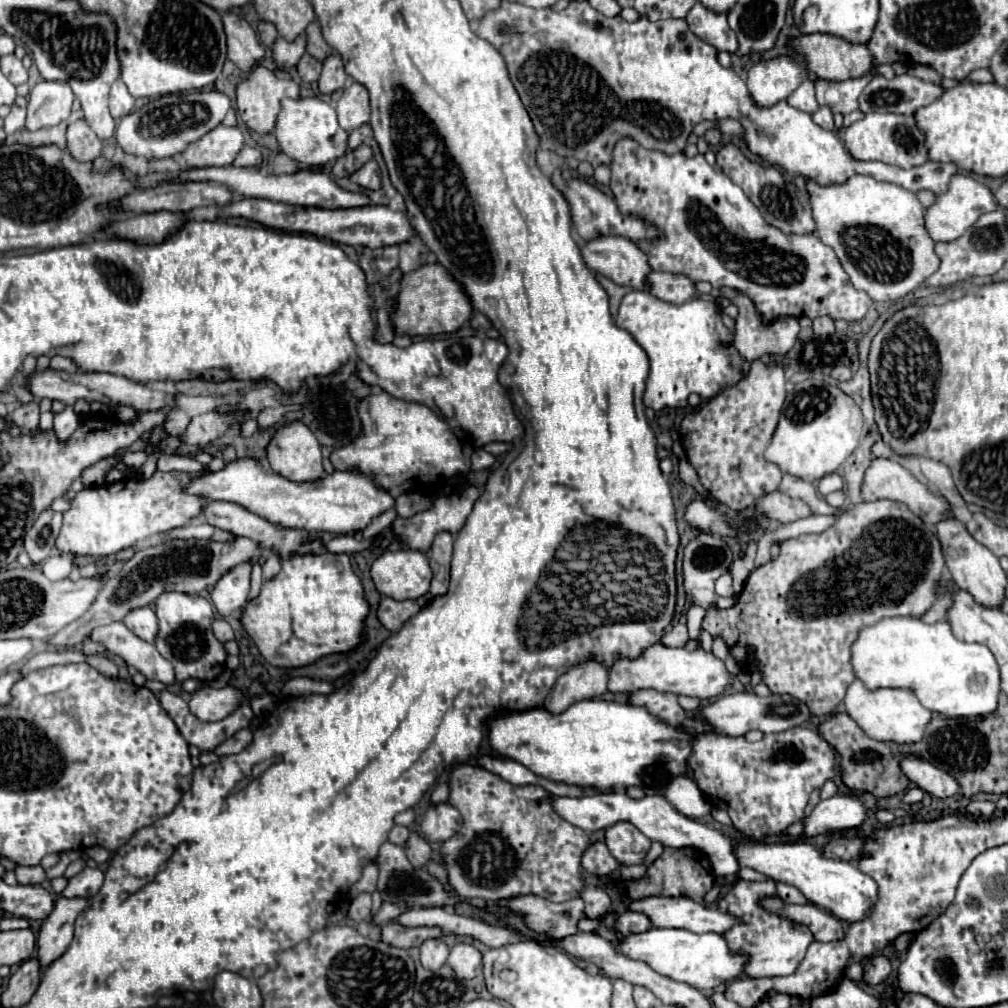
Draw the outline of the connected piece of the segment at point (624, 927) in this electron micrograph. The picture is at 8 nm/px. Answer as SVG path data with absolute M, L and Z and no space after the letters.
M623 912L623 914L617 918L617 922L615 922L615 928L617 928L623 936L627 936L629 932L631 932L631 934L633 934L633 932L647 932L651 926L653 926L651 920L647 920L647 916L637 914L637 912Z

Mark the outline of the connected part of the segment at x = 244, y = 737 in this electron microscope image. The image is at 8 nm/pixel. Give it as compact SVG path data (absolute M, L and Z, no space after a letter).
M245 728L245 730L239 730L235 736L231 736L231 738L227 738L223 744L219 744L213 752L217 754L217 756L227 756L227 754L239 754L249 742L251 742L251 730L249 728Z

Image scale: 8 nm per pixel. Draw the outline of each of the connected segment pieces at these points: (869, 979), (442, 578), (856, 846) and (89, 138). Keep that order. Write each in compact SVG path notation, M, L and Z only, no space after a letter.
M871 956L863 964L863 970L865 970L863 980L871 986L879 986L879 984L887 982L887 978L891 974L891 962L887 956Z
M439 532L429 550L429 560L433 566L433 582L429 592L433 596L443 596L449 588L451 554L453 554L453 536L449 532Z
M841 838L827 844L825 852L827 858L839 858L845 862L855 862L863 856L863 838Z
M81 118L67 128L67 150L73 154L75 160L87 162L95 160L101 154L103 142L95 136L91 126Z

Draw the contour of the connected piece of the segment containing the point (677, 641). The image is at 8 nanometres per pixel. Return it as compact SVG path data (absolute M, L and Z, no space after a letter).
M685 616L679 618L679 622L661 638L661 642L665 646L685 646L689 640L689 634L687 634L687 624L685 624Z

